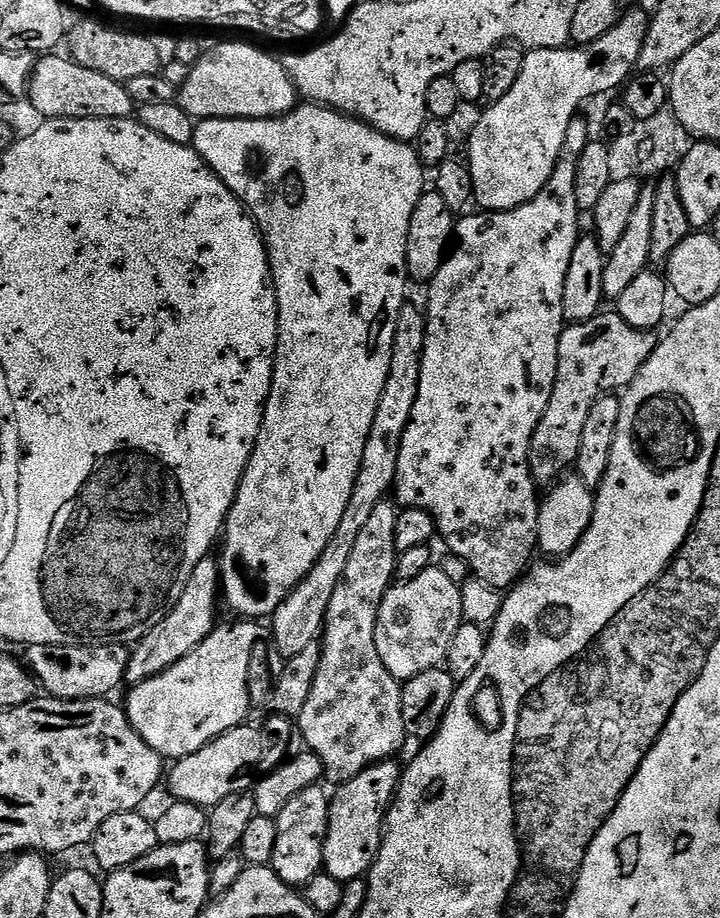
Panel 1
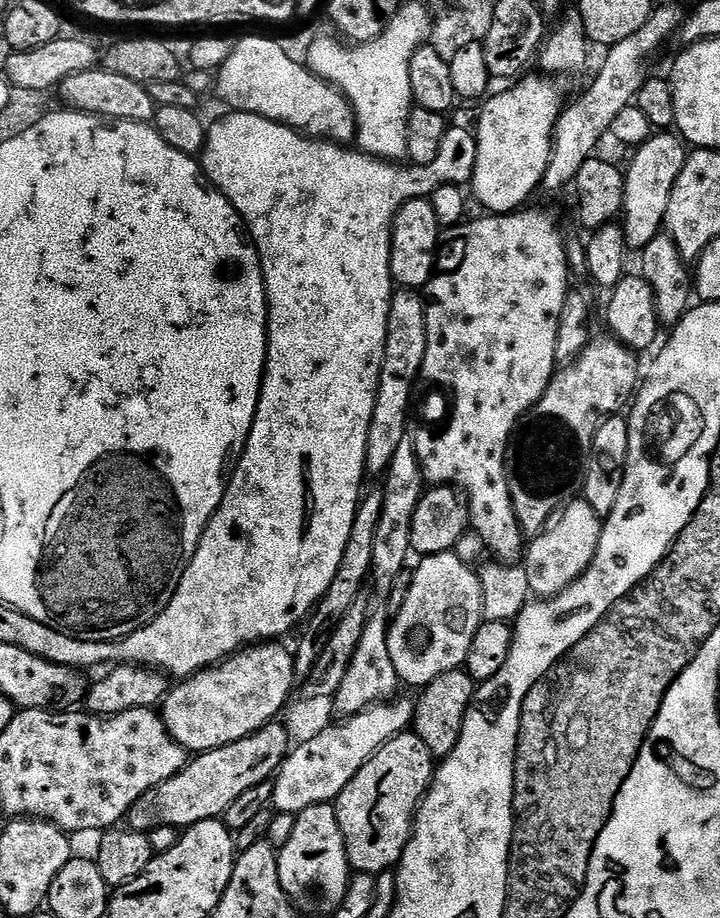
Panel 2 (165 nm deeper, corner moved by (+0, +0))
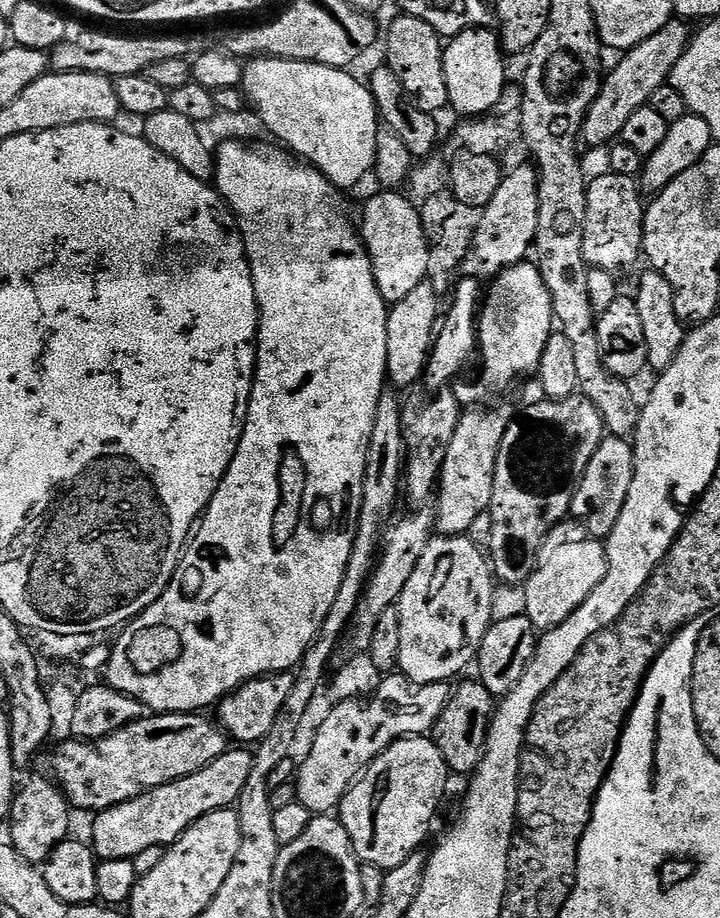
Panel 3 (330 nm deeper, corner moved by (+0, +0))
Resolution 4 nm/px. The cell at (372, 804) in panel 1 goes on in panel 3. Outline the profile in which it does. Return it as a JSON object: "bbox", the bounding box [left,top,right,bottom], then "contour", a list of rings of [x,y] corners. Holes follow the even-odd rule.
{"bbox":[338,735,450,870],"contour":[[[427,735],[395,740],[381,756],[363,769],[362,775],[340,801],[338,819],[350,838],[357,860],[387,870],[402,866],[410,854],[421,851],[425,847],[424,839],[432,832],[432,819],[444,800],[448,779],[450,773],[442,758],[442,750],[438,750],[438,746]]]}

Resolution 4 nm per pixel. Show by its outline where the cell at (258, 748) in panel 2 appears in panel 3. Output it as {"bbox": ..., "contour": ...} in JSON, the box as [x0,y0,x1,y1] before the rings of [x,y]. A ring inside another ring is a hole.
{"bbox":[90,746,252,860],"contour":[[[240,746],[229,747],[210,766],[190,774],[186,778],[178,778],[166,786],[158,786],[132,800],[122,802],[113,808],[106,808],[95,817],[92,824],[92,840],[90,847],[100,860],[131,860],[132,857],[142,854],[150,846],[167,846],[179,838],[198,818],[210,814],[219,808],[231,808],[236,799],[242,794],[242,786],[246,786],[246,778],[250,775],[252,752]]]}

